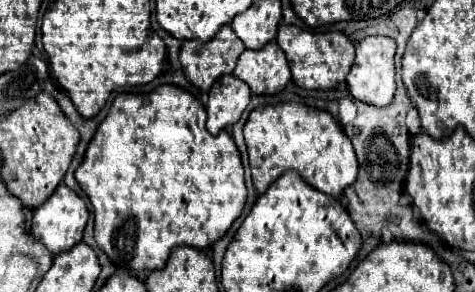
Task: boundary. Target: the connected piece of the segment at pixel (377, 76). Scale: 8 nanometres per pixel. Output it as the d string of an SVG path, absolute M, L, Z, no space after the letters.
M373 35L359 41L355 49L355 63L347 75L351 95L371 105L389 105L395 93L395 41L385 35Z

